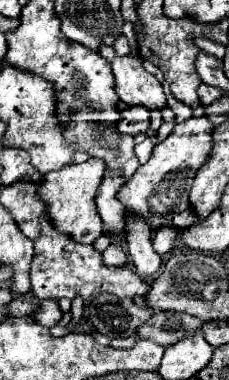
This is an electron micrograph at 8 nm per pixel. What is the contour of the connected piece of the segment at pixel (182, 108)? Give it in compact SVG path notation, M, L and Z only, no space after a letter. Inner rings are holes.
M166 80L162 82L162 86L166 95L167 104L169 104L169 106L173 108L173 112L175 112L175 120L177 120L177 122L185 122L185 120L189 120L189 118L193 116L193 110L191 110L189 106L185 106L183 102L175 100L175 98L171 95L171 92L169 91L170 86Z

